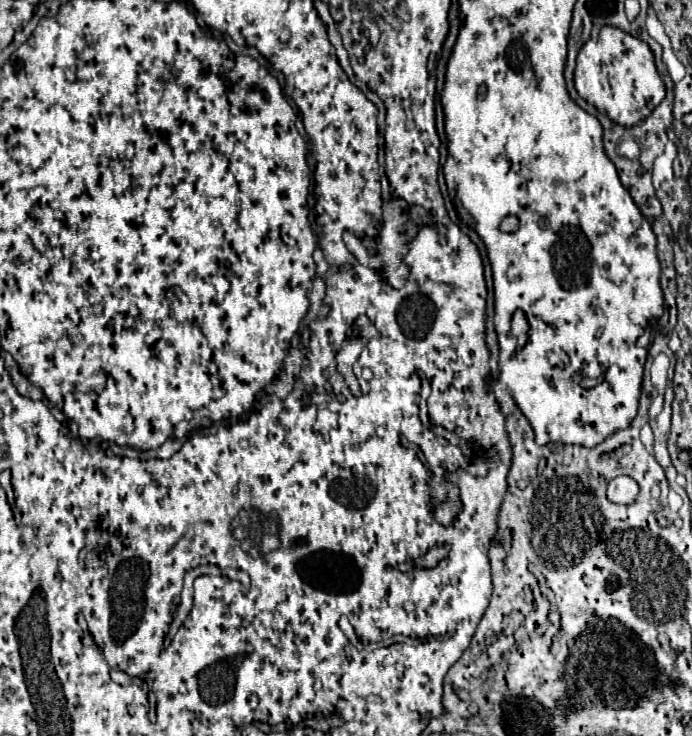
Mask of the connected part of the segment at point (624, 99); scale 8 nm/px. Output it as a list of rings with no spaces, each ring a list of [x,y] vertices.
[[[604,25],[596,37],[582,45],[576,59],[574,81],[582,99],[604,111],[612,121],[626,127],[646,119],[666,95],[652,49],[642,39],[632,37],[630,33],[624,33],[612,25]]]

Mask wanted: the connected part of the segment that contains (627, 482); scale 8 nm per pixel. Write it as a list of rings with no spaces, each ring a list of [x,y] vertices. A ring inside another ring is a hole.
[[[620,475],[608,483],[608,499],[620,505],[634,503],[638,497],[638,491],[640,491],[638,483],[628,475]]]

